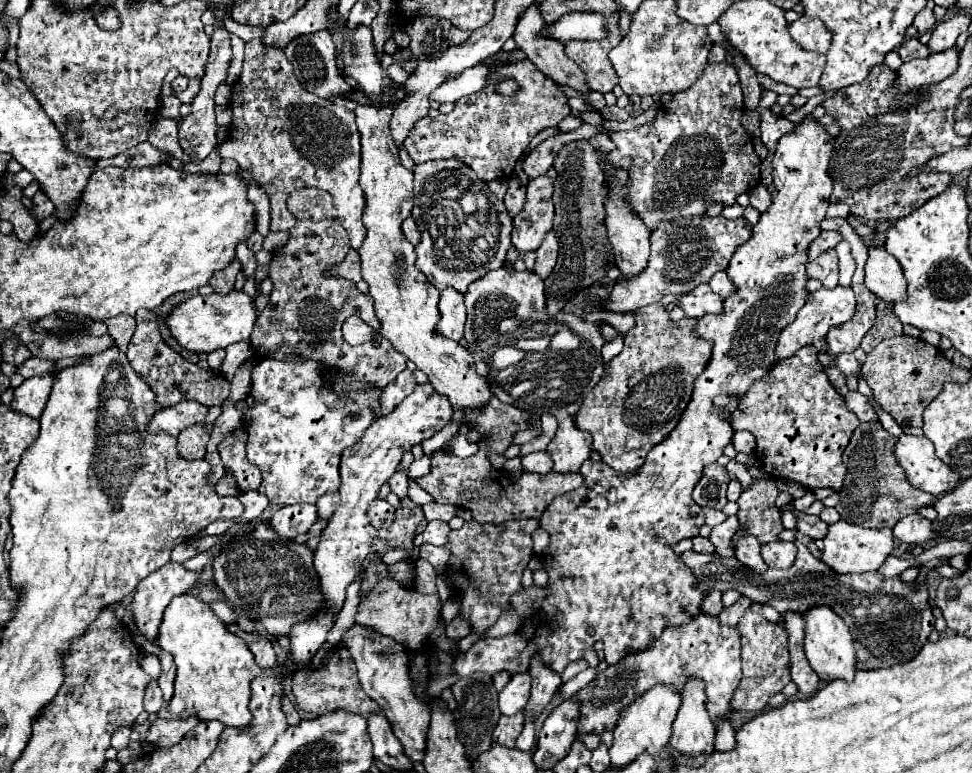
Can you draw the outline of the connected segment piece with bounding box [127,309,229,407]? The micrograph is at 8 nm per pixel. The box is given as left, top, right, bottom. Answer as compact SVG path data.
M139 309L135 319L137 319L137 329L129 343L127 359L129 359L131 367L135 369L135 373L151 387L151 391L155 393L161 407L173 407L185 399L193 399L207 407L213 407L213 405L221 405L227 399L227 395L229 395L227 379L221 373L217 375L213 371L203 371L195 363L187 361L183 355L175 353L161 337L159 319L153 311Z

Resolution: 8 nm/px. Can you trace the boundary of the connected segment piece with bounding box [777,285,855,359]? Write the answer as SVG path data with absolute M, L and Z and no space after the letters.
M841 285L835 287L835 289L821 287L819 291L811 293L807 297L807 303L799 309L797 319L787 329L783 329L783 333L779 337L779 343L777 343L777 359L791 357L797 349L801 349L803 345L809 345L809 343L815 345L818 352L827 353L827 344L825 341L827 331L833 325L849 321L853 313L855 313L855 295L853 295L851 287L841 287Z

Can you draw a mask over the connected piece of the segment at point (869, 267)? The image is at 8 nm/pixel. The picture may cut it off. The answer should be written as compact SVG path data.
M869 249L869 259L865 265L865 285L889 305L907 295L907 283L899 261L885 249Z

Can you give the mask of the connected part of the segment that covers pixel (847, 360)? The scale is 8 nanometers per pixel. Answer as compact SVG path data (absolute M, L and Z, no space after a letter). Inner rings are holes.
M842 353L834 358L837 369L843 373L843 375L851 375L855 373L859 377L859 381L863 379L861 375L861 363L857 361L853 353Z

